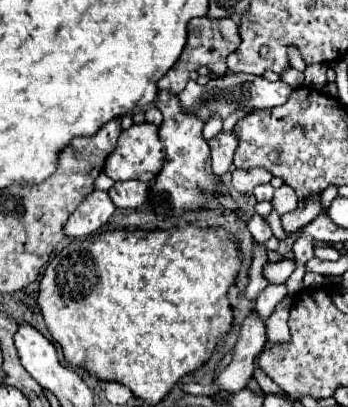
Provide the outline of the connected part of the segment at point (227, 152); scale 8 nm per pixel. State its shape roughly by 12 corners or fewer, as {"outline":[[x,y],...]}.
{"outline":[[220,131],[208,141],[212,171],[222,177],[232,167],[238,133]]}

